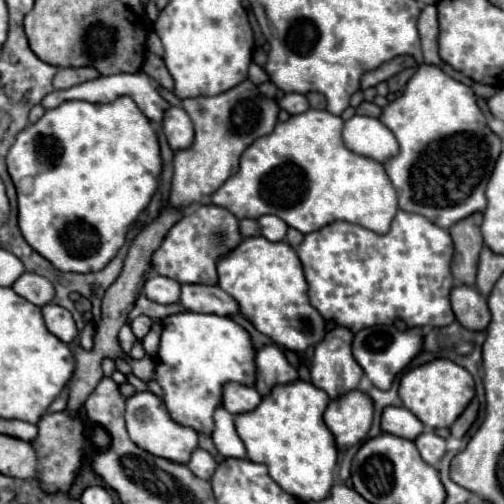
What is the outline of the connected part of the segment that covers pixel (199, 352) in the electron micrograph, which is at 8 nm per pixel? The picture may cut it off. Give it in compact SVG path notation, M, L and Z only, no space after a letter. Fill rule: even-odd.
M189 311L163 319L155 381L163 389L163 403L175 423L209 437L213 431L213 411L223 405L223 385L255 385L255 379L257 367L251 335L233 319Z

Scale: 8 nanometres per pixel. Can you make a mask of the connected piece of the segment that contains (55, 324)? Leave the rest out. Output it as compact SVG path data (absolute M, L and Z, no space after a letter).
M49 303L49 305L43 305L41 307L43 311L43 319L45 319L45 325L47 329L57 335L61 341L65 343L71 343L77 335L77 327L75 327L75 321L73 321L73 315L61 307L61 305L55 305L55 303Z

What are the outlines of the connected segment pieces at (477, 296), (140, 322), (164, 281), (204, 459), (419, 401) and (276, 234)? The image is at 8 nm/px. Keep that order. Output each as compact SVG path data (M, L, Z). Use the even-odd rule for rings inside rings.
M453 287L451 291L451 305L453 313L457 315L457 321L471 329L471 331L485 331L491 315L487 309L487 299L481 297L481 293L475 287Z
M141 315L141 317L133 319L133 321L131 321L131 329L133 329L135 337L137 337L137 339L143 339L143 337L149 333L151 323L153 323L153 321L151 321L149 317L145 317L145 315Z
M153 275L151 279L145 281L145 287L143 287L145 295L149 295L149 299L153 299L155 303L177 303L179 301L179 291L181 291L181 285L169 277L163 277L163 275Z
M197 449L191 455L191 461L187 463L187 467L199 477L199 479L211 479L217 463L215 459L205 451L205 449Z
M435 359L431 363L425 363L417 369L407 371L401 377L399 385L399 397L403 405L421 419L421 423L429 429L439 427L451 427L455 419L465 411L469 401L475 397L475 383L467 369L459 367L457 363L449 359Z
M263 215L257 219L261 225L261 233L269 241L283 241L287 235L287 225L277 215Z

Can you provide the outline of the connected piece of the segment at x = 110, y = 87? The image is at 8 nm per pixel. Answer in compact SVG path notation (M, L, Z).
M119 73L119 75L99 77L99 79L93 79L93 81L89 81L89 83L81 83L81 85L77 85L77 87L65 89L65 91L53 91L53 93L45 95L45 99L41 101L41 105L43 105L45 109L53 109L53 107L57 107L57 105L61 105L63 101L69 101L69 99L85 99L85 101L91 101L91 103L97 103L97 101L99 101L99 103L105 103L105 101L117 99L119 95L129 95L129 97L137 103L137 107L147 115L147 119L151 119L153 123L159 123L159 121L163 119L163 113L171 107L171 105L157 93L157 89L153 87L151 77L145 75L145 73L133 73L133 75L129 75L129 73Z

